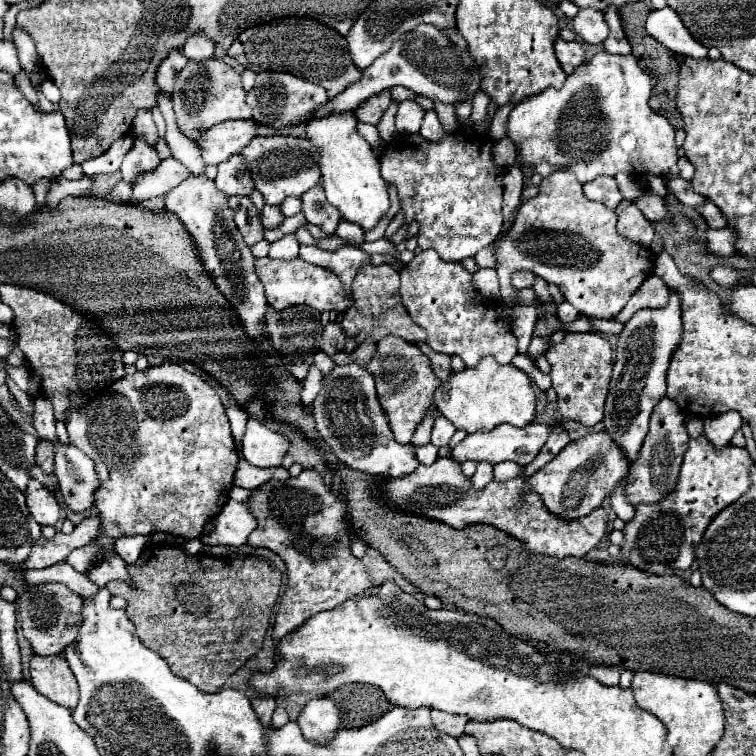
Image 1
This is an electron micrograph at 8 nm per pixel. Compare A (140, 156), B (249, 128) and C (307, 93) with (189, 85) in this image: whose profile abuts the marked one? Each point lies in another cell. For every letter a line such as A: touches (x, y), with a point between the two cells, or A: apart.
A: apart
B: touches (224, 121)
C: touches (248, 106)

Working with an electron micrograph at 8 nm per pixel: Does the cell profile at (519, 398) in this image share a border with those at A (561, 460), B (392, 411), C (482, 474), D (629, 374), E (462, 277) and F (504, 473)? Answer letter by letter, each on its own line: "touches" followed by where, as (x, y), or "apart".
A: apart
B: touches (434, 399)
C: apart
D: apart
E: touches (493, 357)
F: apart

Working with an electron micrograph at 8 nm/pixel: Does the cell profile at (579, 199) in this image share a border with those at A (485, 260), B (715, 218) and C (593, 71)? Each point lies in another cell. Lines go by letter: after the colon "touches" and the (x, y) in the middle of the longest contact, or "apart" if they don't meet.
A: touches (495, 257)
B: apart
C: touches (569, 171)

